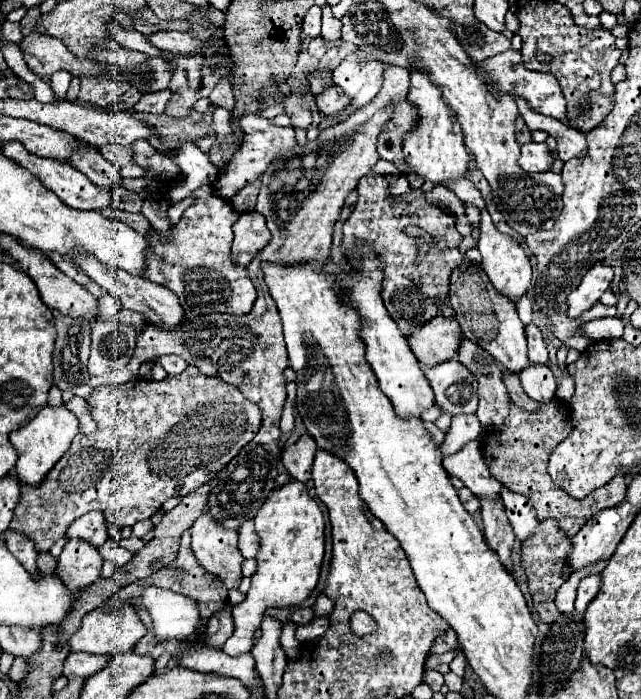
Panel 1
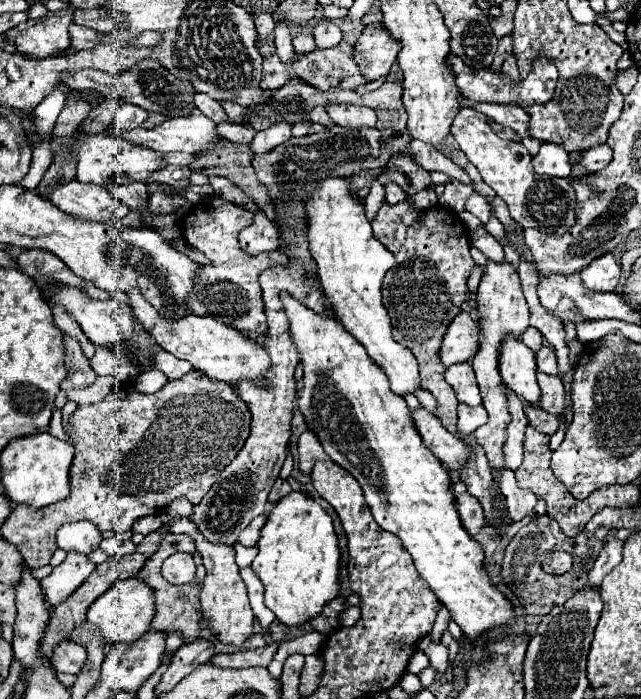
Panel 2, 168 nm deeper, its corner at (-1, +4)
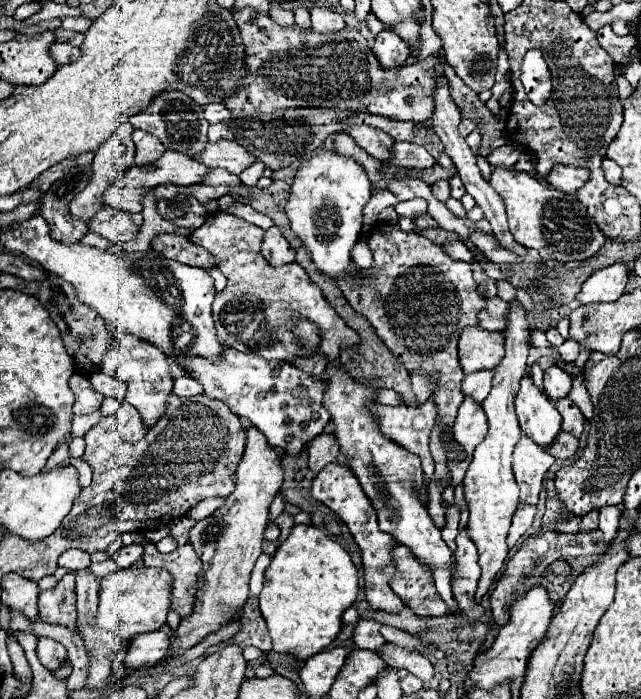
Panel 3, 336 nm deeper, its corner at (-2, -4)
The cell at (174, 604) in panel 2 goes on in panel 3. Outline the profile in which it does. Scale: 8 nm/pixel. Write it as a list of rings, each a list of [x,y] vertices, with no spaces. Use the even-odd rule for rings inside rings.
[[[152,542],[144,544],[144,566],[150,568],[166,568],[172,578],[172,610],[186,618],[194,608],[196,596],[196,578],[202,570],[202,560],[190,544],[176,548],[170,554],[160,554]]]

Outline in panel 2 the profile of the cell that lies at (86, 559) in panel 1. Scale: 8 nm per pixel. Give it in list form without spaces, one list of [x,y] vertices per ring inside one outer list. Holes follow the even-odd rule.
[[[73,550],[67,552],[67,558],[59,566],[55,566],[47,578],[41,580],[45,600],[49,600],[51,606],[59,604],[71,592],[75,592],[93,570],[95,564],[89,560],[87,554],[79,554]]]

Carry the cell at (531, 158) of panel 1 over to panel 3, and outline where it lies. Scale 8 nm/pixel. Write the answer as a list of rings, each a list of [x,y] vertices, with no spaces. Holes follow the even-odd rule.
[[[558,164],[558,168],[554,168],[554,172],[550,172],[546,182],[550,186],[554,186],[556,190],[570,194],[570,192],[578,192],[586,184],[588,178],[590,178],[588,168],[574,168],[574,166]]]

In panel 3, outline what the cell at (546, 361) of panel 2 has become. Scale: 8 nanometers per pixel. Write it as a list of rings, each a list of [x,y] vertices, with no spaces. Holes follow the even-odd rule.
[[[550,366],[544,372],[544,392],[546,396],[556,402],[560,398],[566,398],[572,390],[572,378],[558,366]]]

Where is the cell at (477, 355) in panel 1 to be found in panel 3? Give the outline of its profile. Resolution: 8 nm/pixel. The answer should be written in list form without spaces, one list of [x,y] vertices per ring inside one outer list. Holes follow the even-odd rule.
[[[522,434],[514,452],[514,476],[520,486],[520,502],[536,504],[542,488],[542,478],[552,466],[554,456],[538,448],[526,434]]]

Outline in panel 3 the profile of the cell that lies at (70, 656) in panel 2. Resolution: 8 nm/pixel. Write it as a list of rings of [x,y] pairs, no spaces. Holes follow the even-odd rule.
[[[38,638],[36,654],[38,654],[38,660],[42,662],[42,666],[46,666],[50,672],[58,670],[66,660],[66,648],[52,638]]]

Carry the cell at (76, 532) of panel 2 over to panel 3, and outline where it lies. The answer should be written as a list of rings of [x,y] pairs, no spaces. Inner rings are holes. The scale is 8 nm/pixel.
[[[66,550],[60,560],[58,560],[58,566],[66,568],[68,572],[74,572],[74,570],[80,570],[80,568],[88,568],[90,566],[90,554],[88,552],[82,552],[82,550]]]

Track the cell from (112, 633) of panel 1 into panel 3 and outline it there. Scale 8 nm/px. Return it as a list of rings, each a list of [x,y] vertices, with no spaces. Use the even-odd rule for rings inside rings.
[[[134,566],[126,570],[116,570],[100,580],[100,606],[98,606],[98,626],[114,632],[124,644],[134,636],[144,632],[160,630],[166,624],[166,614],[172,604],[172,576],[164,568]]]

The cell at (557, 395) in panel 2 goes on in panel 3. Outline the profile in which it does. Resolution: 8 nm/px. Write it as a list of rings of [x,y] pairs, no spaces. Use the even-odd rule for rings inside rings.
[[[568,398],[566,400],[556,400],[554,406],[562,414],[562,430],[580,438],[582,430],[584,430],[584,416],[582,416],[580,408]]]

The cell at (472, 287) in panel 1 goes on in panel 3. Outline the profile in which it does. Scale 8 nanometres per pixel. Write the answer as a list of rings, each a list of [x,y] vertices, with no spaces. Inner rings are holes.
[[[524,376],[516,396],[516,414],[522,432],[540,448],[550,448],[562,430],[562,416],[554,404],[538,390],[530,376]]]

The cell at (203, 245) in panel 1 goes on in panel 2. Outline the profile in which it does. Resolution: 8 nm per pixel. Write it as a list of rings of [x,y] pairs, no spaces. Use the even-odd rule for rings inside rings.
[[[219,198],[213,200],[215,204],[209,204],[205,212],[195,212],[195,216],[191,216],[191,224],[185,226],[183,230],[185,240],[211,260],[211,264],[201,266],[197,270],[197,276],[193,278],[195,288],[185,298],[185,304],[193,314],[213,316],[237,330],[265,334],[265,314],[263,314],[257,276],[261,270],[273,264],[287,264],[287,256],[280,250],[264,252],[257,256],[243,252],[237,236],[241,228],[249,224],[251,212],[233,202],[223,202]]]

